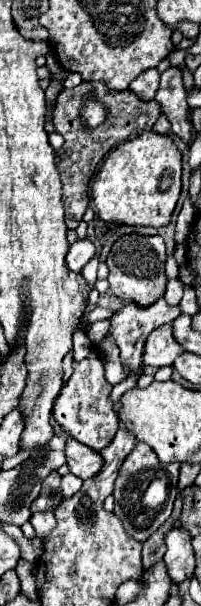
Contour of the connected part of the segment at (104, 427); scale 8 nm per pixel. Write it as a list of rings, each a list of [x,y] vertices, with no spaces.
[[[92,351],[88,359],[74,363],[74,373],[66,387],[60,391],[54,403],[54,419],[62,427],[64,433],[74,437],[76,441],[88,445],[92,451],[102,451],[118,429],[118,415],[114,411],[114,403],[110,399],[112,387],[104,379],[102,361],[98,357],[98,351]]]

